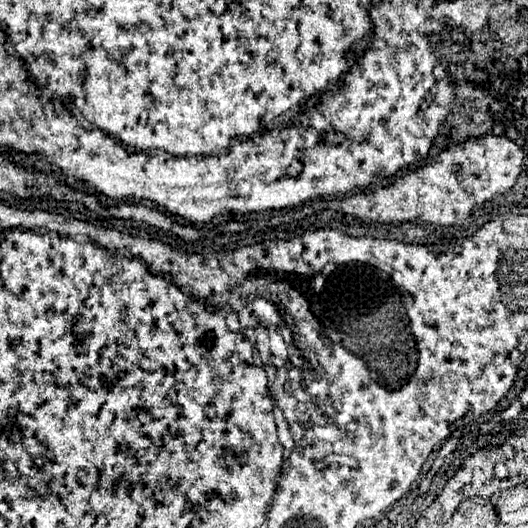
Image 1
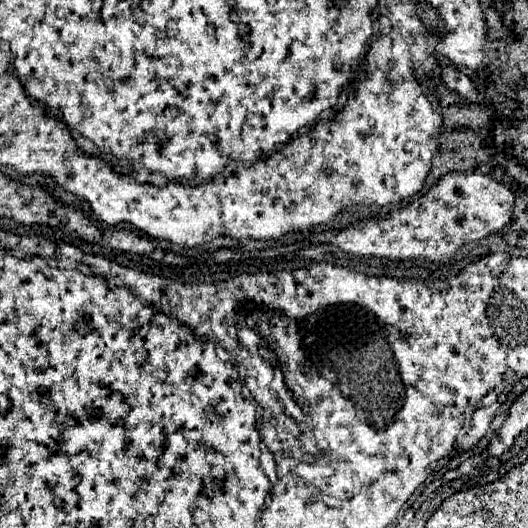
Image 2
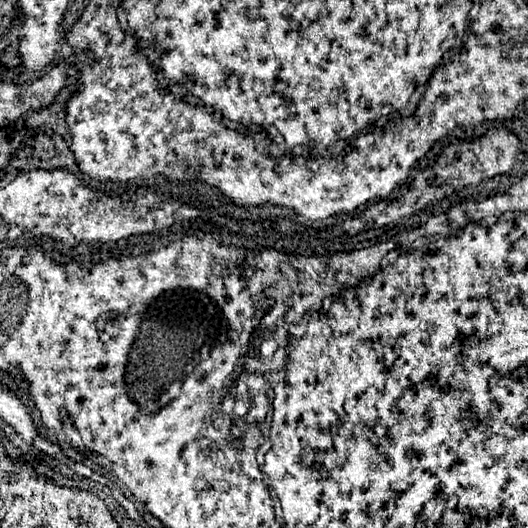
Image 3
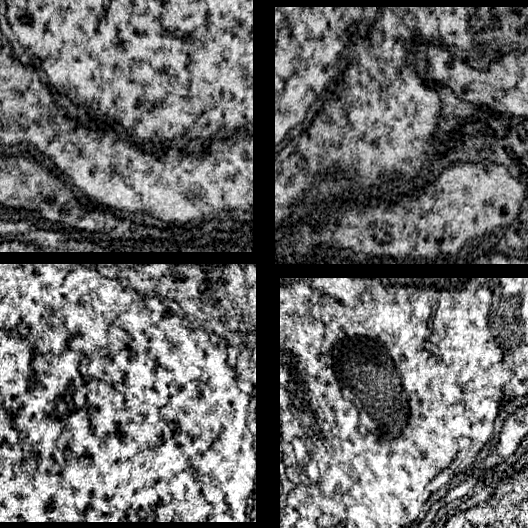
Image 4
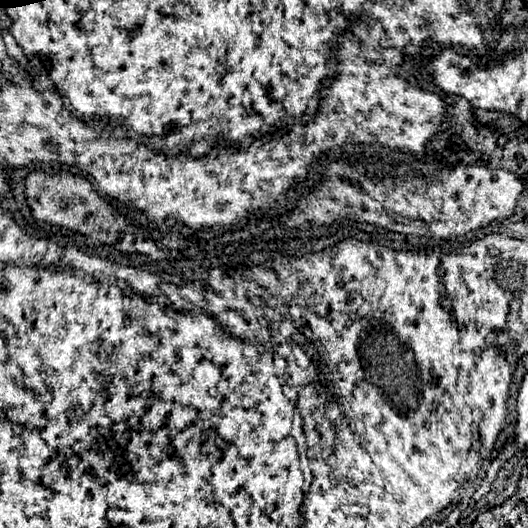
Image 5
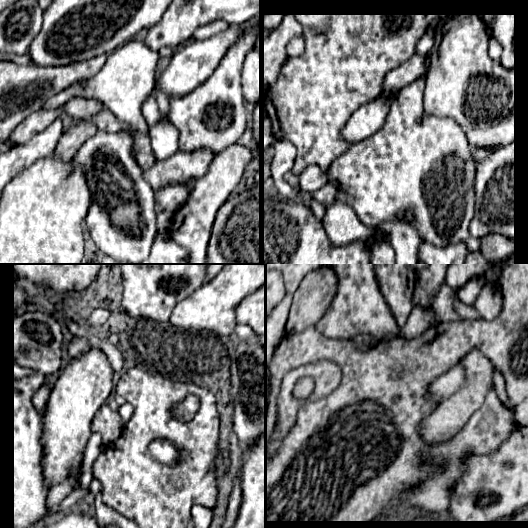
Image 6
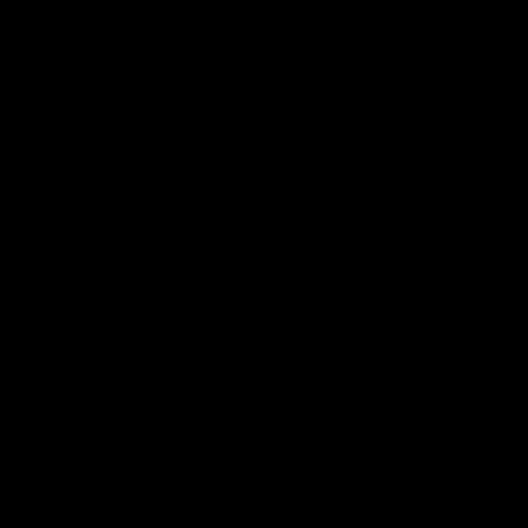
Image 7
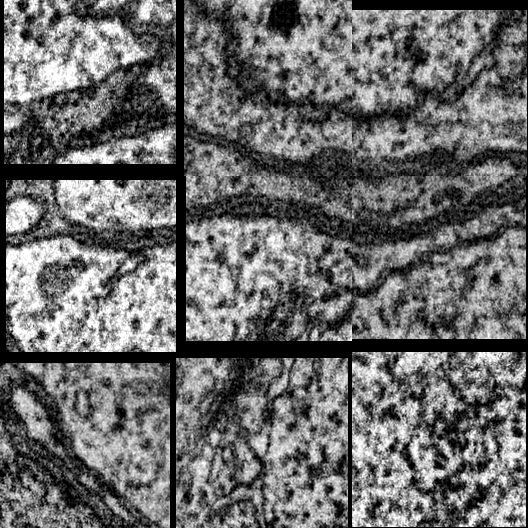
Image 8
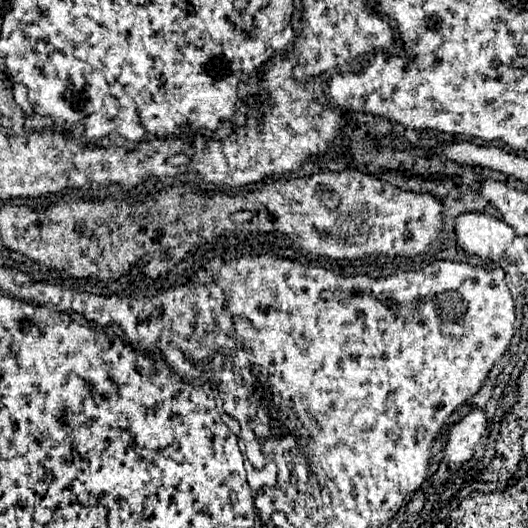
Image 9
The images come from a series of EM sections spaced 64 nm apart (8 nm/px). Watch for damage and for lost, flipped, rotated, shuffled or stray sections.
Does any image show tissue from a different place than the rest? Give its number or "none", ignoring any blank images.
6

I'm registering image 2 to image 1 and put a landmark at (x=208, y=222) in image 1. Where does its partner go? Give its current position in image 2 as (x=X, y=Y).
(x=201, y=254)

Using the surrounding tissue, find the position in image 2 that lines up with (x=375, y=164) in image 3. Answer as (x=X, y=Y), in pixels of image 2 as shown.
(x=125, y=188)

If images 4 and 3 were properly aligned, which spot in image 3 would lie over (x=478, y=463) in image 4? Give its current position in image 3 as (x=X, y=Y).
(x=61, y=441)

